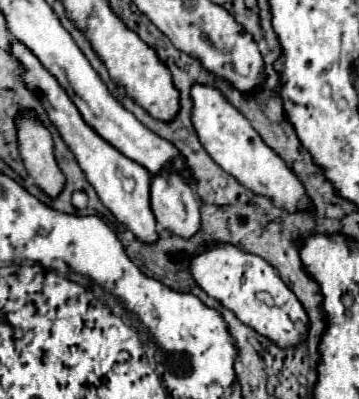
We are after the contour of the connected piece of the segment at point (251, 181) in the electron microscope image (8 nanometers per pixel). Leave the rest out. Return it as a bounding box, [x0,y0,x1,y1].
[191,83,313,211]

